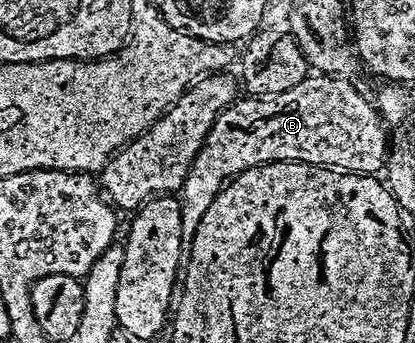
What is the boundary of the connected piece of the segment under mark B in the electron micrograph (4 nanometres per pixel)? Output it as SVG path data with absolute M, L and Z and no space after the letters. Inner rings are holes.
M312 73L294 89L277 95L240 97L214 121L202 149L194 157L178 195L182 213L182 251L179 269L170 293L169 312L182 303L186 268L194 233L225 183L246 169L263 163L309 163L338 171L371 175L385 170L390 150L390 132L373 100L368 99L340 73Z

